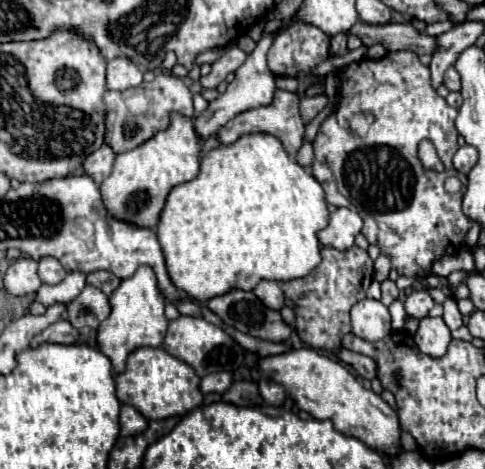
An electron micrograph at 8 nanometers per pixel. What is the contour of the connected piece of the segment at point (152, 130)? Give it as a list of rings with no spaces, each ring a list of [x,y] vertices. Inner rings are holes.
[[[168,72],[156,74],[152,82],[144,82],[138,90],[128,90],[128,92],[106,92],[104,94],[106,102],[106,142],[116,150],[116,154],[126,152],[136,148],[138,144],[146,142],[152,138],[156,132],[164,130],[170,122],[168,114],[170,112],[180,112],[184,116],[192,116],[192,94],[184,86],[184,82]]]

